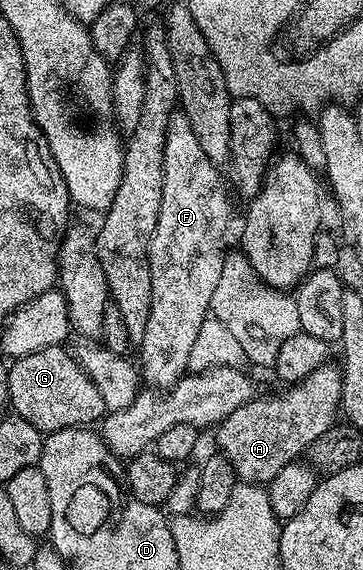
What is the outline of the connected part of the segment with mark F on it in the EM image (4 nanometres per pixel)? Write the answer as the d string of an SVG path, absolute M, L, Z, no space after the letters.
M178 110L173 113L171 122L167 126L167 142L163 150L163 200L159 202L159 222L155 222L155 234L151 234L149 243L149 269L151 270L151 314L147 314L147 330L143 330L143 342L139 345L141 360L139 359L139 371L142 381L150 389L168 390L181 380L182 376L189 372L189 359L191 358L191 346L199 335L199 326L210 315L209 303L211 294L215 294L215 286L219 286L219 274L223 274L223 262L225 252L221 243L225 240L225 231L229 228L229 198L225 194L225 188L221 185L221 176L218 165L203 154L203 146L199 146L199 138L195 138L195 130L191 130L191 122L187 122L184 112Z

